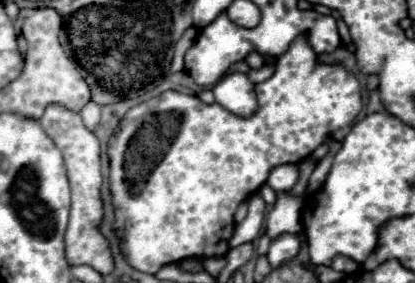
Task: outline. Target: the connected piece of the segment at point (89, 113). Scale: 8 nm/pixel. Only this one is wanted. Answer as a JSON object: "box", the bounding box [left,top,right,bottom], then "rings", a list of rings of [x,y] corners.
{"box":[81,101,101,129],"rings":[[[89,101],[81,109],[81,117],[83,117],[83,123],[87,125],[87,129],[95,129],[99,123],[99,117],[101,117],[101,107],[95,101]]]}

